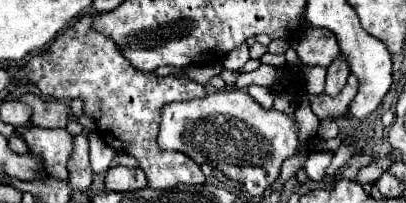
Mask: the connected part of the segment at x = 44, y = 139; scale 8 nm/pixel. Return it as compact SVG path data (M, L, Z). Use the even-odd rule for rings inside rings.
M29 128L23 134L23 140L29 144L29 150L43 160L49 176L59 180L67 178L65 164L73 148L73 136L65 128L57 128L57 130Z

